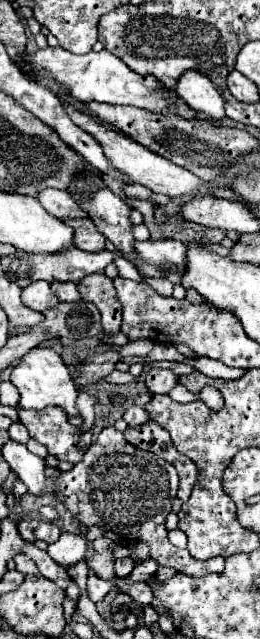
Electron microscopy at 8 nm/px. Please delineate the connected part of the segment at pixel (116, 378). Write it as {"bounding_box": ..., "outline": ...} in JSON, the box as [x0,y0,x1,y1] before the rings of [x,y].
{"bounding_box":[105,370,135,385],"outline":[[[114,370],[105,379],[111,384],[122,385],[133,382],[135,377],[129,372],[120,372],[118,370]]]}

